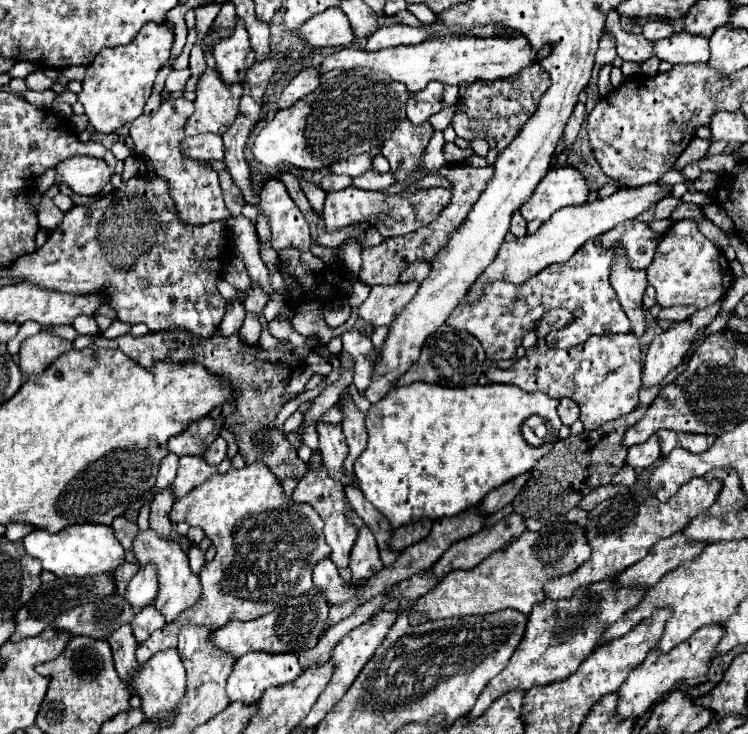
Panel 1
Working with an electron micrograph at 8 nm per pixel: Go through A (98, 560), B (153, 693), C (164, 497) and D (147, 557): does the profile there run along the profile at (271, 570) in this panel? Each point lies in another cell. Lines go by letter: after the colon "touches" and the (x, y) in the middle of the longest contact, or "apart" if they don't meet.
A: apart
B: touches (156, 653)
C: touches (168, 513)
D: touches (193, 603)

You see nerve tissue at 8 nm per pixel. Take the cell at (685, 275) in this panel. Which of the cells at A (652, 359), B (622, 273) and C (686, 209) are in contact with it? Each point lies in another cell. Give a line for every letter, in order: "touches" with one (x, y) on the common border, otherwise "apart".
A: touches (709, 307)
B: touches (646, 277)
C: touches (686, 218)

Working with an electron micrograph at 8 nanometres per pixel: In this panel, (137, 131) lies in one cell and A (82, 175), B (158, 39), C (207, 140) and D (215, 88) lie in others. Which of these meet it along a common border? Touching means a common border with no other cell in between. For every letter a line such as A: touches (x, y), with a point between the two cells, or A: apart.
A: apart
B: touches (136, 117)
C: touches (187, 155)
D: touches (188, 118)

